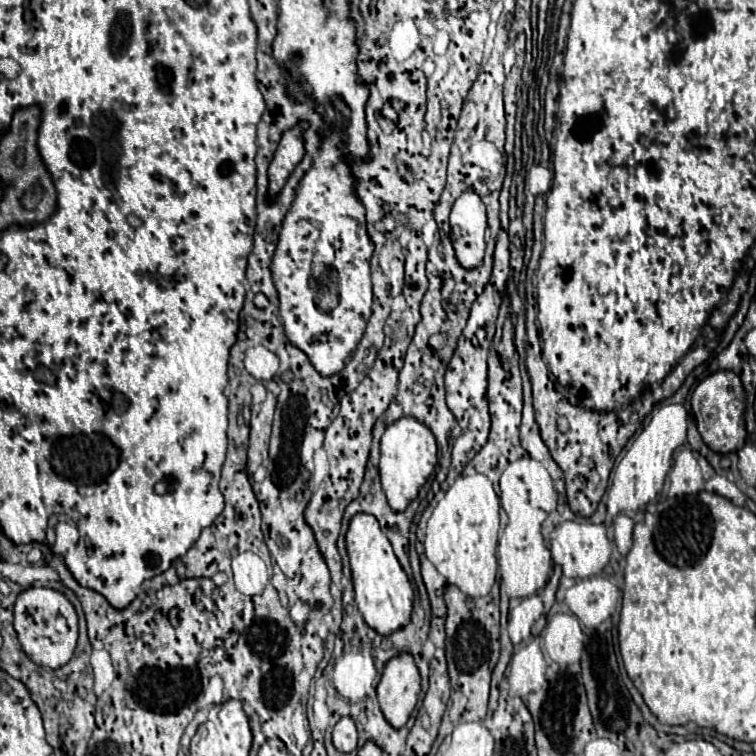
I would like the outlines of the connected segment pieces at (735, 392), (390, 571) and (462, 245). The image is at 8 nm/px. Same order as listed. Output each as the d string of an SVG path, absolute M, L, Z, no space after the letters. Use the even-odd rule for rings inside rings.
M718 371L706 377L692 393L692 413L702 435L702 441L716 453L732 453L742 449L746 441L744 427L744 389L740 377L732 371Z
M366 513L354 515L350 521L350 529L346 533L346 547L352 567L356 605L366 625L380 635L390 635L402 629L410 621L414 591L408 581L408 575L394 557L390 541L386 541L386 535L378 529L378 521L374 521L374 517Z
M462 193L450 213L450 239L458 263L464 269L474 269L484 257L486 207L476 193Z

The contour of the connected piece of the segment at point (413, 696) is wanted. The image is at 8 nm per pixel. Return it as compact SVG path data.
M400 653L390 659L384 667L382 679L376 687L376 697L384 719L394 727L402 729L416 707L420 693L420 673L414 659L408 653Z

